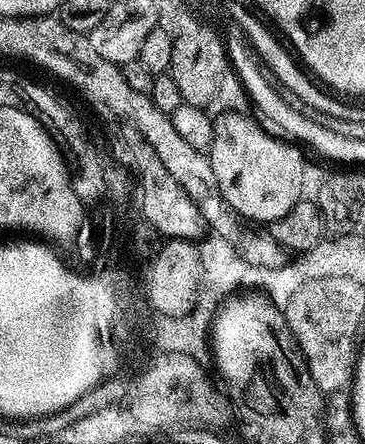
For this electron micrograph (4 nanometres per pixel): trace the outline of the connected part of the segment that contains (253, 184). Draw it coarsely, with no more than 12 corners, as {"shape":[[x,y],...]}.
{"shape":[[254,117],[215,122],[223,198],[270,224],[304,197],[302,152]]}

